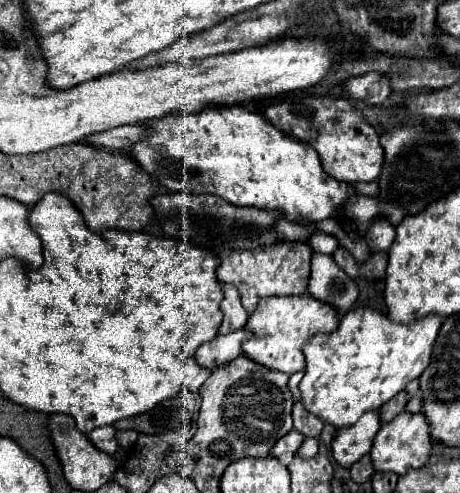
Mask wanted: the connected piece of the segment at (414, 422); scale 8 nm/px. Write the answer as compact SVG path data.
M403 411L401 415L397 415L393 421L385 423L375 439L373 439L373 447L371 447L371 463L375 467L375 471L381 473L395 473L395 475L405 475L407 469L419 469L427 463L431 455L431 435L429 435L429 425L423 417L423 413L407 413Z

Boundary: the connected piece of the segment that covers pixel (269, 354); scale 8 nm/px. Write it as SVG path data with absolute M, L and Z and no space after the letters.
M301 295L301 297L273 297L273 299L263 299L261 307L249 317L245 329L253 333L249 341L243 343L243 355L249 357L251 361L273 369L281 371L287 375L293 375L297 371L305 369L305 357L301 353L303 343L317 335L317 333L329 333L335 331L339 325L339 313L329 307L327 303L321 303L313 299L311 295Z

